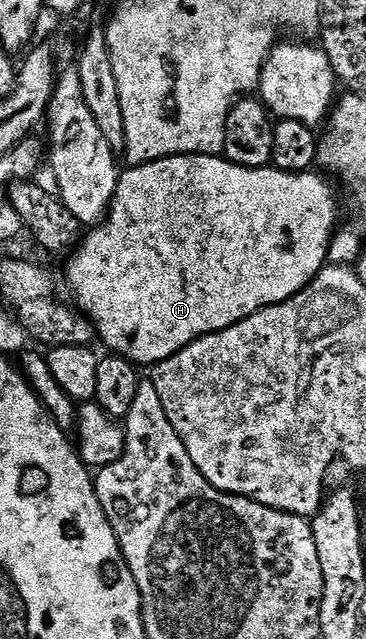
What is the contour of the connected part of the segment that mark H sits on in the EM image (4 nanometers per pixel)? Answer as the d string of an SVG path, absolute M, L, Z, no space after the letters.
M176 154L142 166L129 166L120 171L117 191L109 206L107 217L92 227L82 237L77 249L68 255L69 263L65 266L66 279L64 278L68 293L71 298L73 293L72 301L77 309L93 323L96 337L99 342L101 338L106 351L118 354L120 358L126 358L138 367L152 368L157 363L175 356L175 352L187 348L187 344L219 332L223 328L231 328L231 324L239 324L239 320L295 296L323 269L329 257L329 241L333 239L339 225L339 198L338 195L337 198L333 195L333 190L328 184L330 185L317 172L292 174L286 170L276 169L272 165L247 168L228 162L224 156L216 154Z

